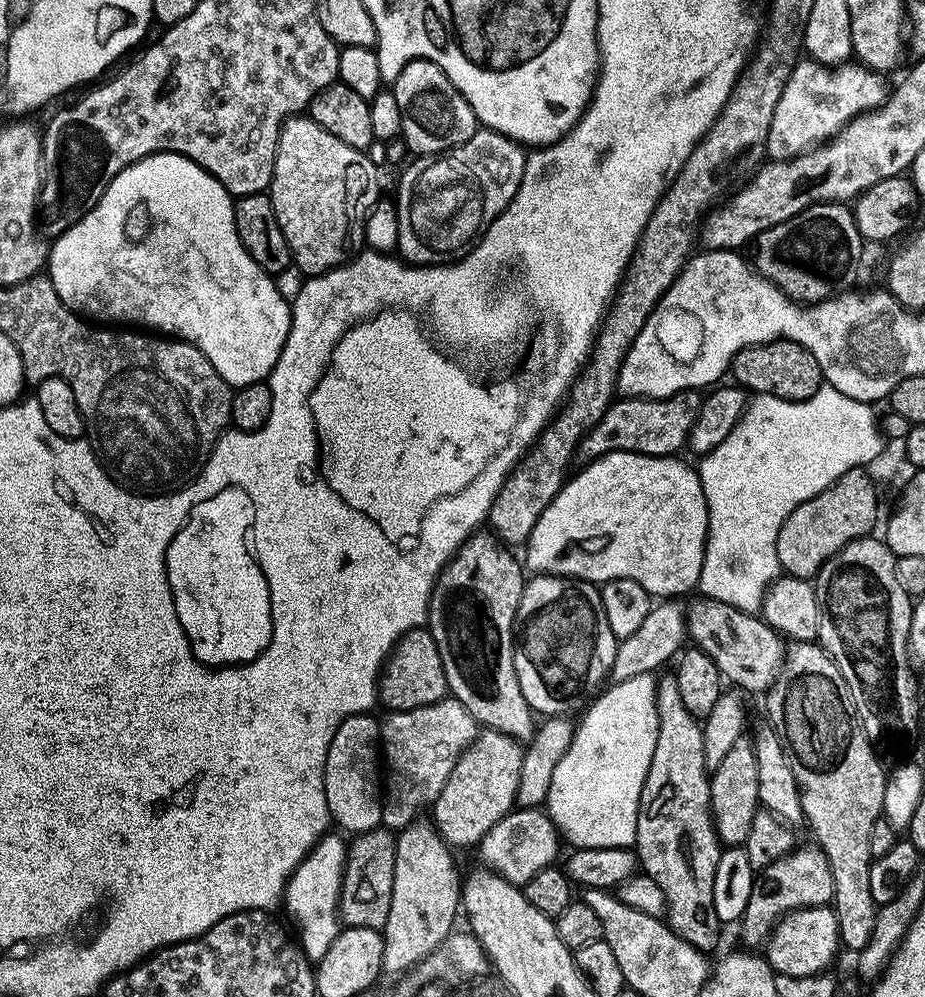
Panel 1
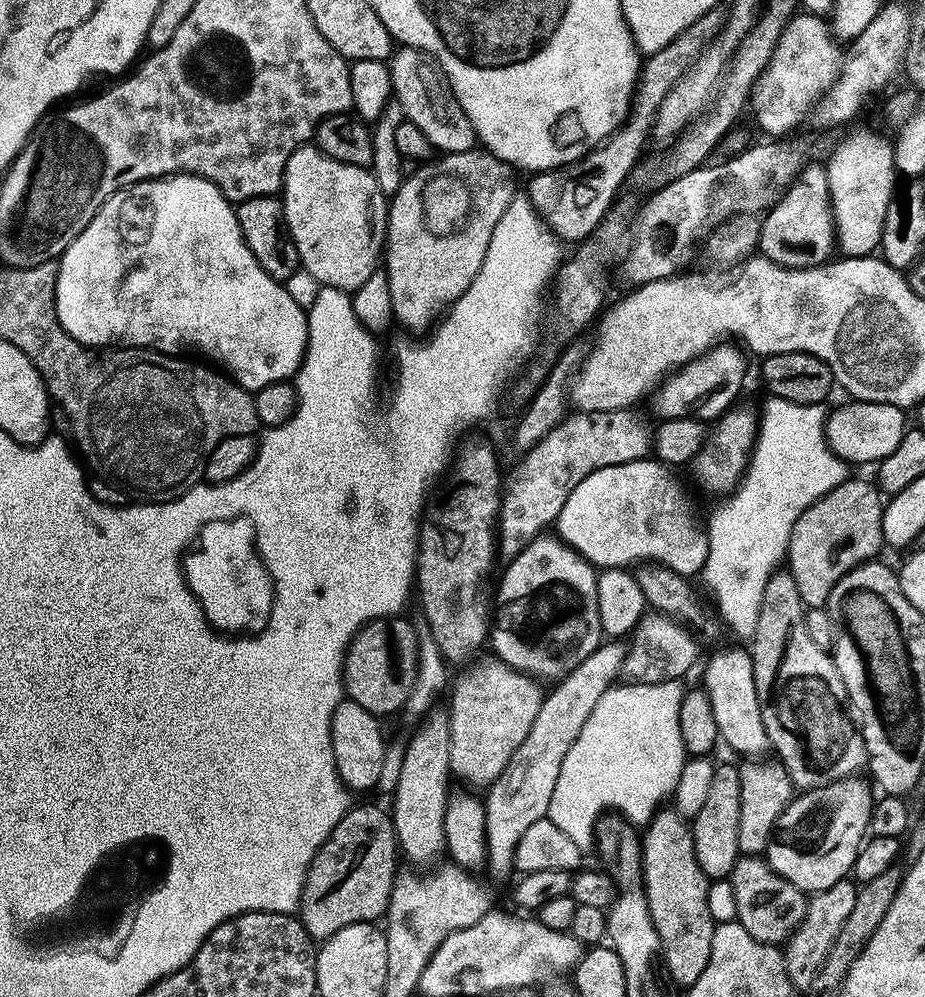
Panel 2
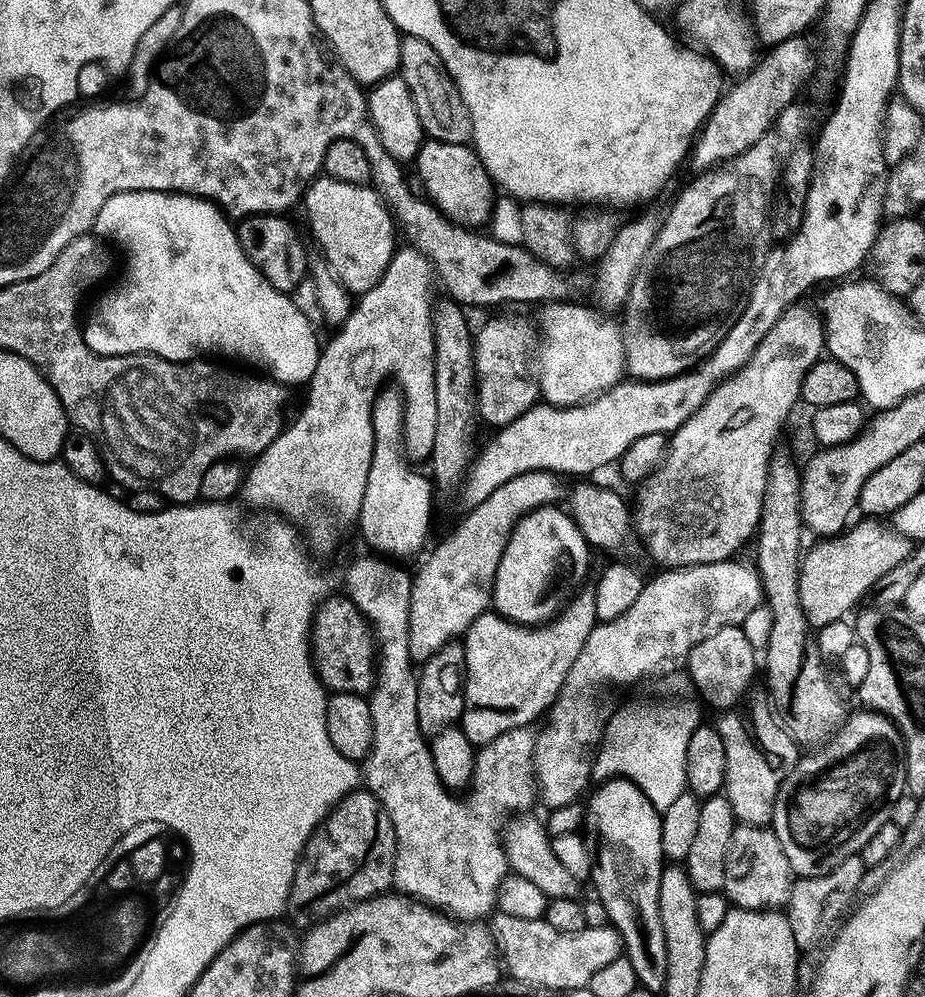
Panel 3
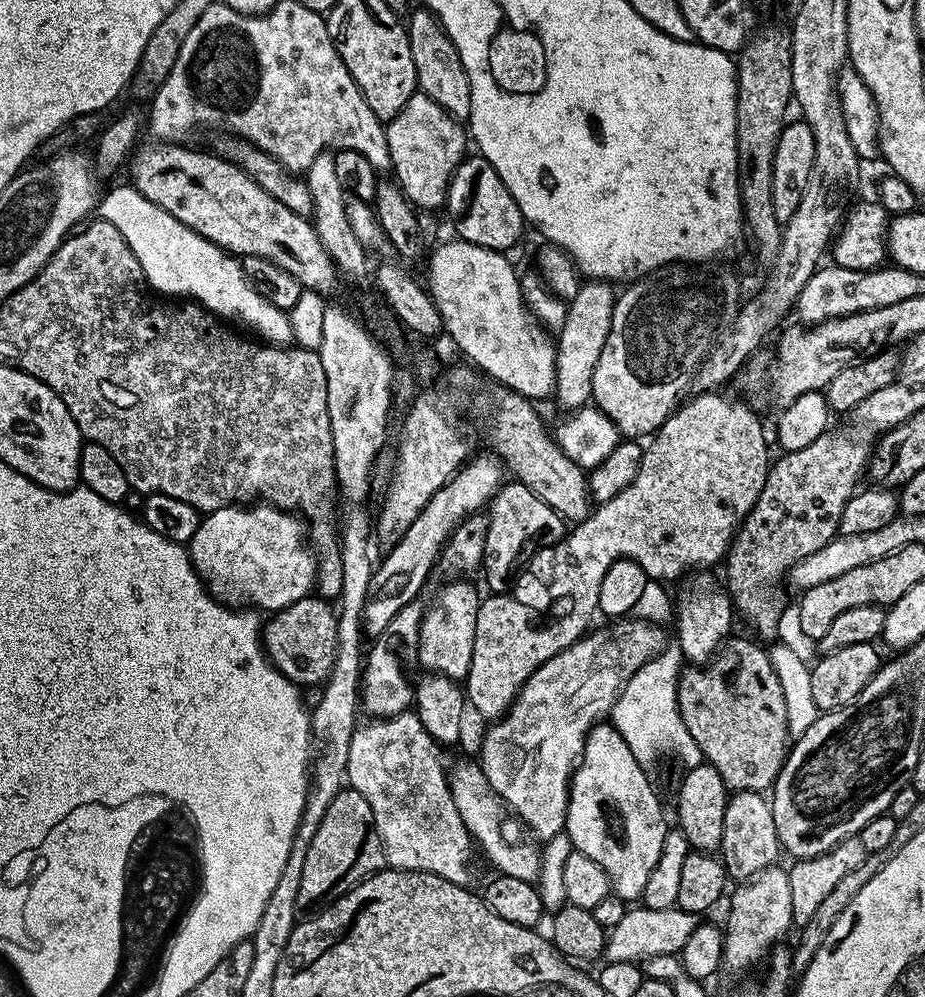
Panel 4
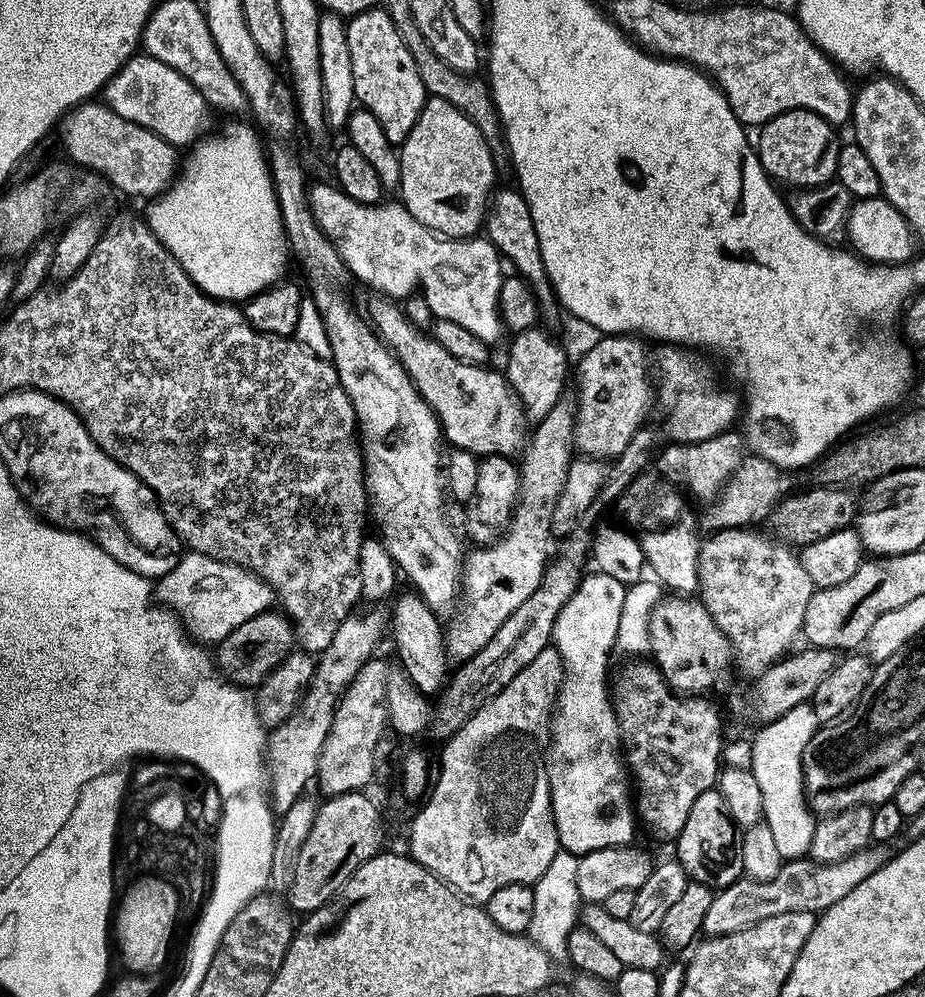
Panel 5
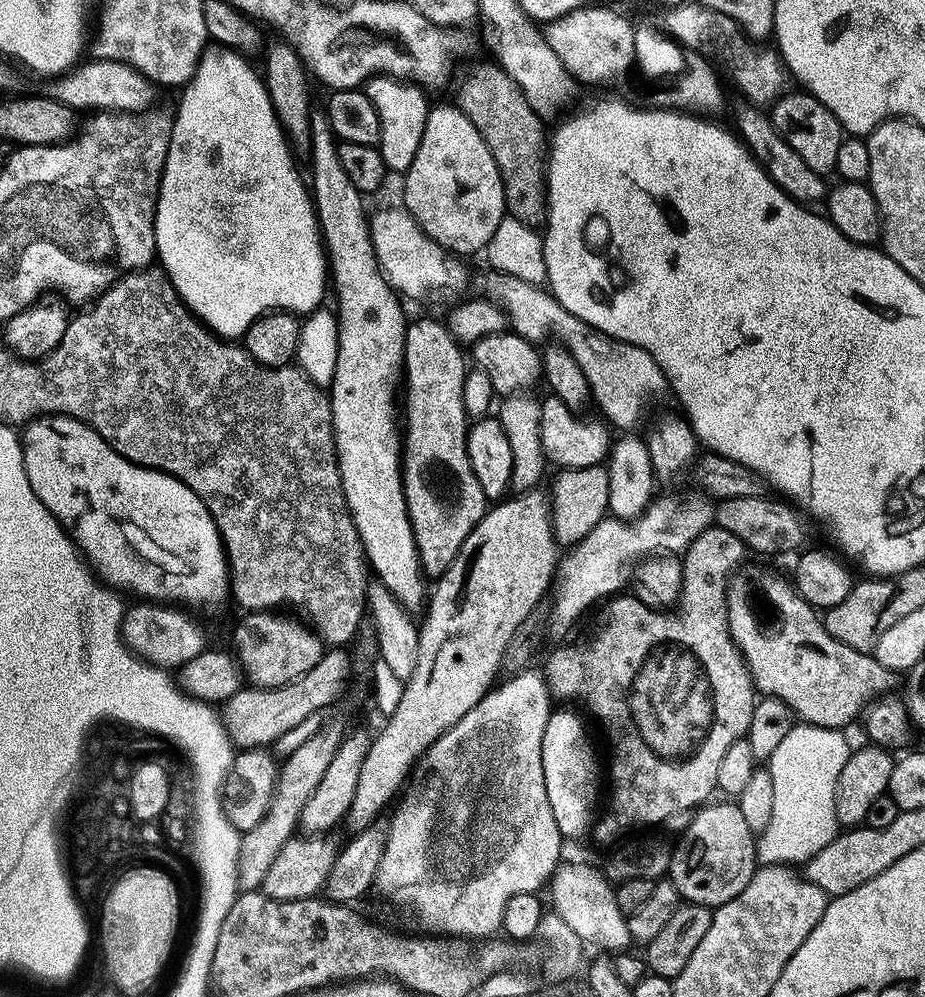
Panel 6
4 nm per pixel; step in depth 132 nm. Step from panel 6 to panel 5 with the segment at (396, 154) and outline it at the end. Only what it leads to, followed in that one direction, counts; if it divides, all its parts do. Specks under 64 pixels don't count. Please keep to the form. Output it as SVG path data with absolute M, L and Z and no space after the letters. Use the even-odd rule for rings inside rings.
M377 6L369 8L367 12L359 12L358 15L351 17L347 24L348 29L343 30L342 36L349 46L355 99L367 108L370 114L374 114L374 118L378 118L386 138L390 138L392 144L399 146L410 134L414 122L426 103L424 83L418 78L417 67L414 66L414 60L410 58L410 50L406 50L394 22L383 7Z

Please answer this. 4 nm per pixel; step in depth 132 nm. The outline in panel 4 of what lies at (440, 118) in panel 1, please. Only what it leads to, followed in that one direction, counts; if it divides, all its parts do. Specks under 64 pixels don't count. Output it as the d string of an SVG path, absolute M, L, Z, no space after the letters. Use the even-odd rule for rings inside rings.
M423 6L417 8L416 13L413 11L407 17L409 20L406 20L406 31L410 54L414 58L414 70L419 91L434 98L434 102L438 102L438 106L445 108L457 120L467 121L470 115L472 91L470 90L470 78L466 78L466 70L462 66L458 50L454 46L454 42L450 42L450 38L444 33L440 21L427 8Z

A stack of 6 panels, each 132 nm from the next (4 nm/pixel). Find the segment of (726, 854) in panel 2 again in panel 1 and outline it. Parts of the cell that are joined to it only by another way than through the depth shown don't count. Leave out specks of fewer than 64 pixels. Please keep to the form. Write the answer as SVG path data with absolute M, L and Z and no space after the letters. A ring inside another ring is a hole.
M741 738L734 742L726 758L710 772L710 802L712 803L712 825L716 827L716 837L724 846L744 846L751 823L760 804L758 794L758 762L753 741Z

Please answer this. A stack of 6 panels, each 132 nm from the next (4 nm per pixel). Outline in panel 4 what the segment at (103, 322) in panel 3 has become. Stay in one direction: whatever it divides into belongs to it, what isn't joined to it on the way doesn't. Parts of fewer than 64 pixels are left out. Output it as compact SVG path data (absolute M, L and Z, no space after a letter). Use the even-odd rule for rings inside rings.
M112 188L103 193L98 204L99 219L110 222L119 232L123 232L134 256L140 260L145 279L158 288L165 288L174 298L190 294L191 299L209 311L229 321L241 320L248 328L253 328L261 341L277 346L293 343L289 313L271 304L248 280L241 261L227 253L205 236L190 230L178 218L174 218L162 206L150 202L137 188Z

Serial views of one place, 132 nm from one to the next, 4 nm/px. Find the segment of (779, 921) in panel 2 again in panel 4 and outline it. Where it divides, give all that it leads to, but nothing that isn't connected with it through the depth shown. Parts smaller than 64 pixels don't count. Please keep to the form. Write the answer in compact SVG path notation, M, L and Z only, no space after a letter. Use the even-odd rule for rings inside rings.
M733 791L729 795L719 851L722 853L725 873L731 879L733 876L736 882L750 880L764 868L773 867L777 863L776 855L781 855L782 849L767 795L759 791Z

